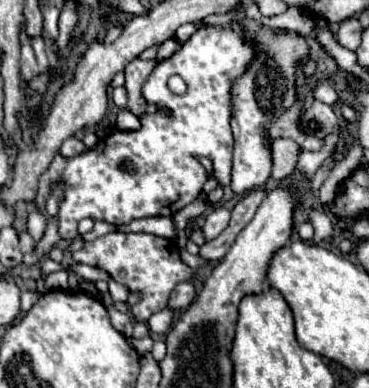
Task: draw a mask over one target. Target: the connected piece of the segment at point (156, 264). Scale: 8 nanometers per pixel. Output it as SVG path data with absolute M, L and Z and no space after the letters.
M108 233L84 243L84 247L74 253L74 259L78 263L104 269L112 279L126 285L130 291L140 291L144 297L138 305L132 307L132 315L140 321L148 321L152 313L166 309L174 287L182 281L192 279L194 275L194 271L186 263L182 263L178 247L172 239L156 237L150 233Z

